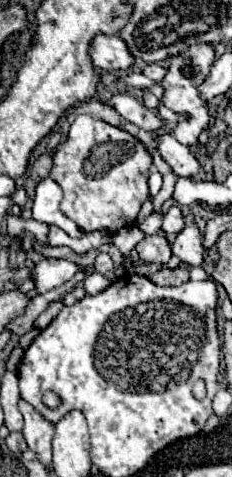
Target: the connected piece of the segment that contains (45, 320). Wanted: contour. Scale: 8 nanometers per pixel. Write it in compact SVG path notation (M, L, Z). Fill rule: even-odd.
M58 300L58 302L50 302L50 306L36 318L36 322L34 322L34 326L36 328L46 328L54 318L56 318L56 314L60 312L64 308L64 304Z

